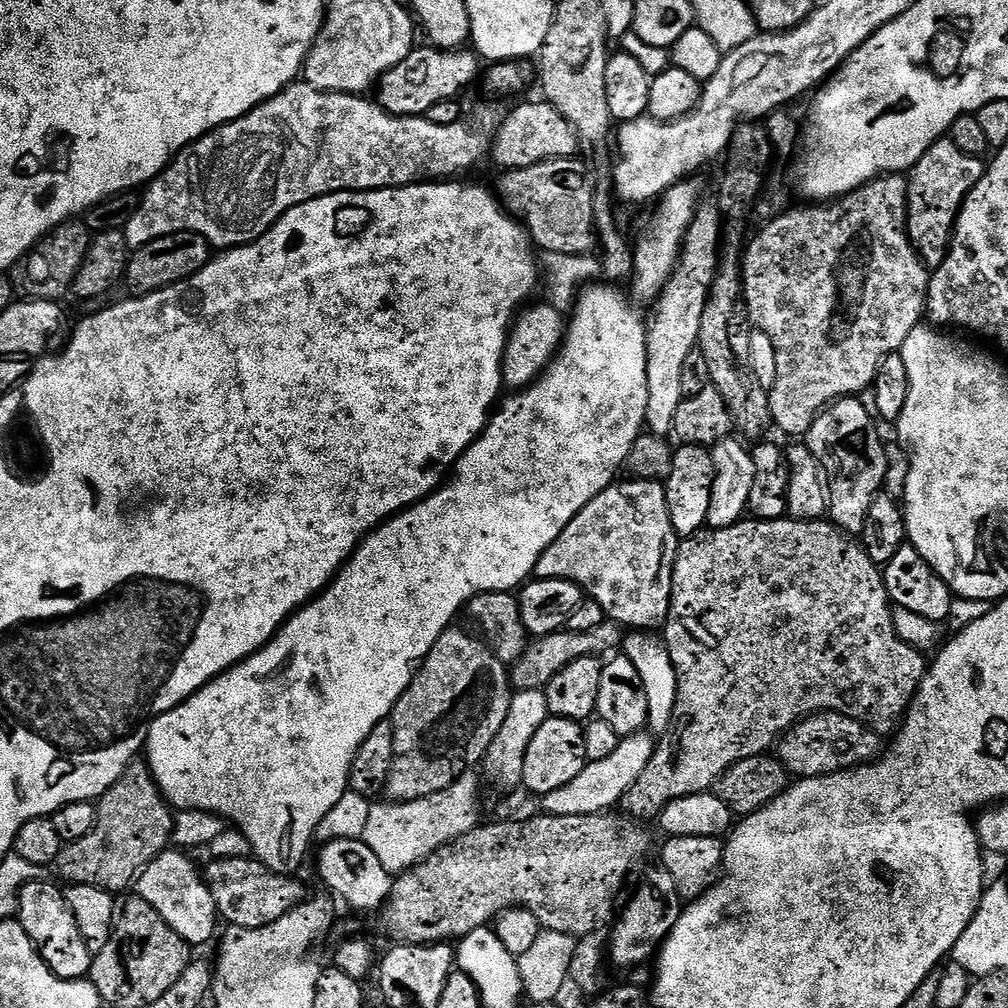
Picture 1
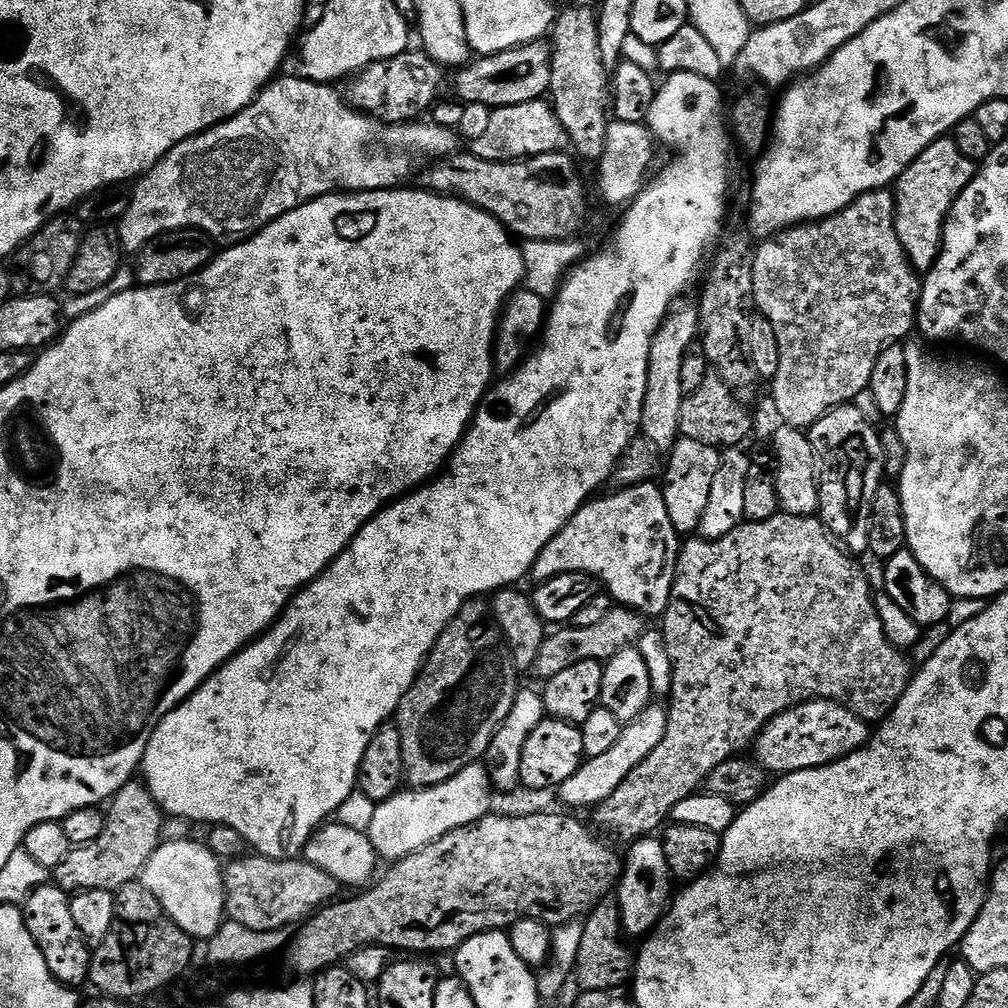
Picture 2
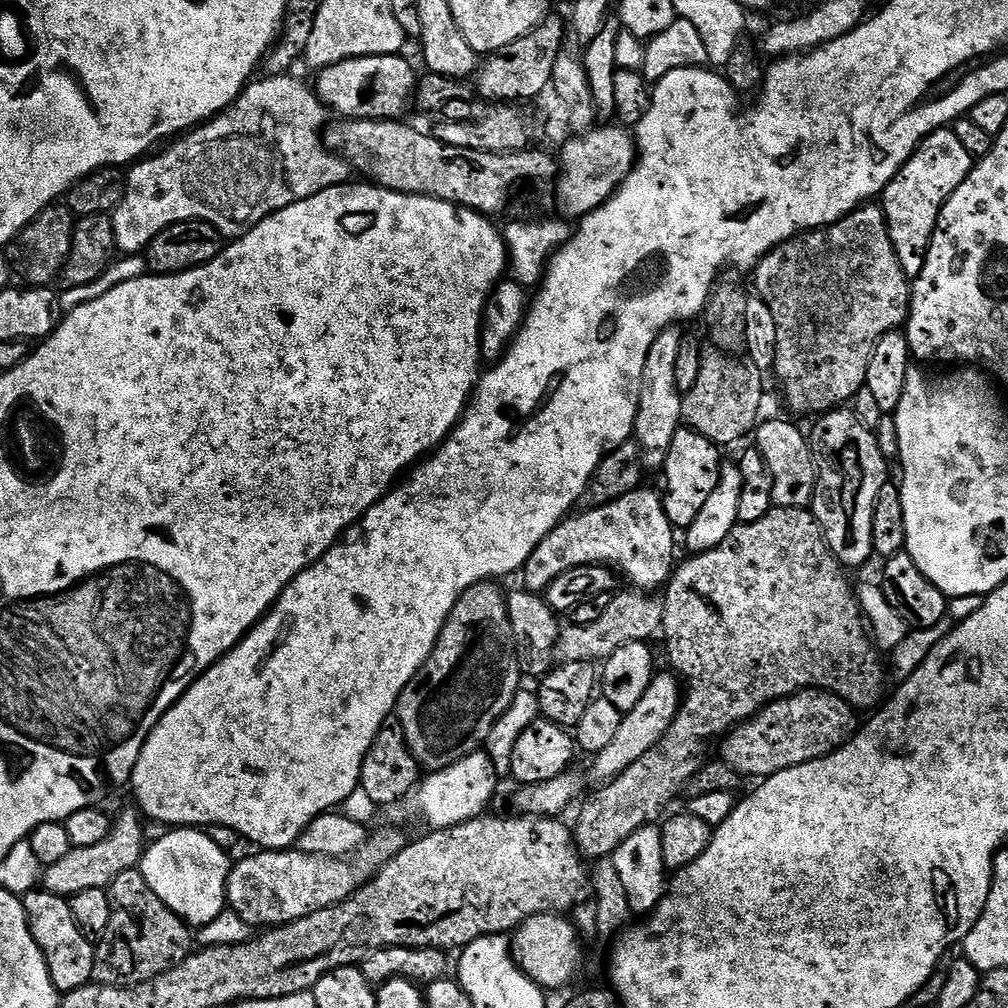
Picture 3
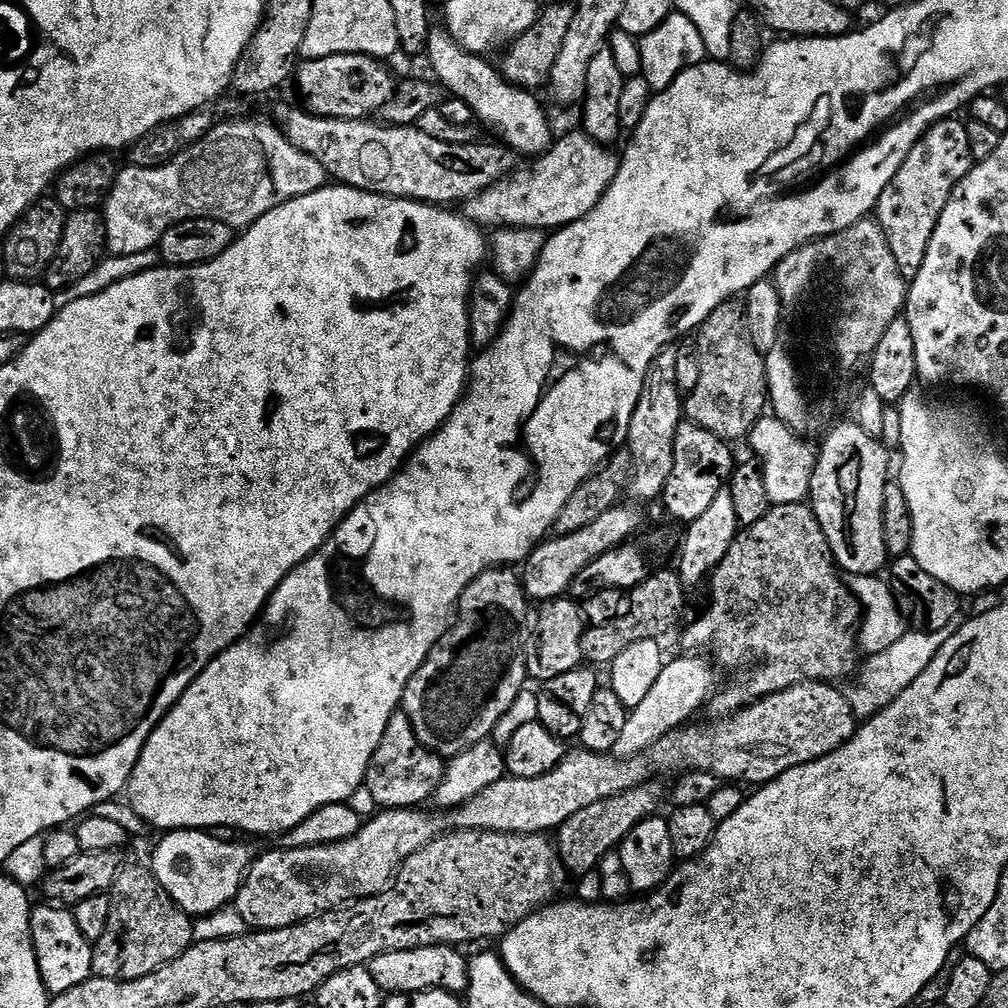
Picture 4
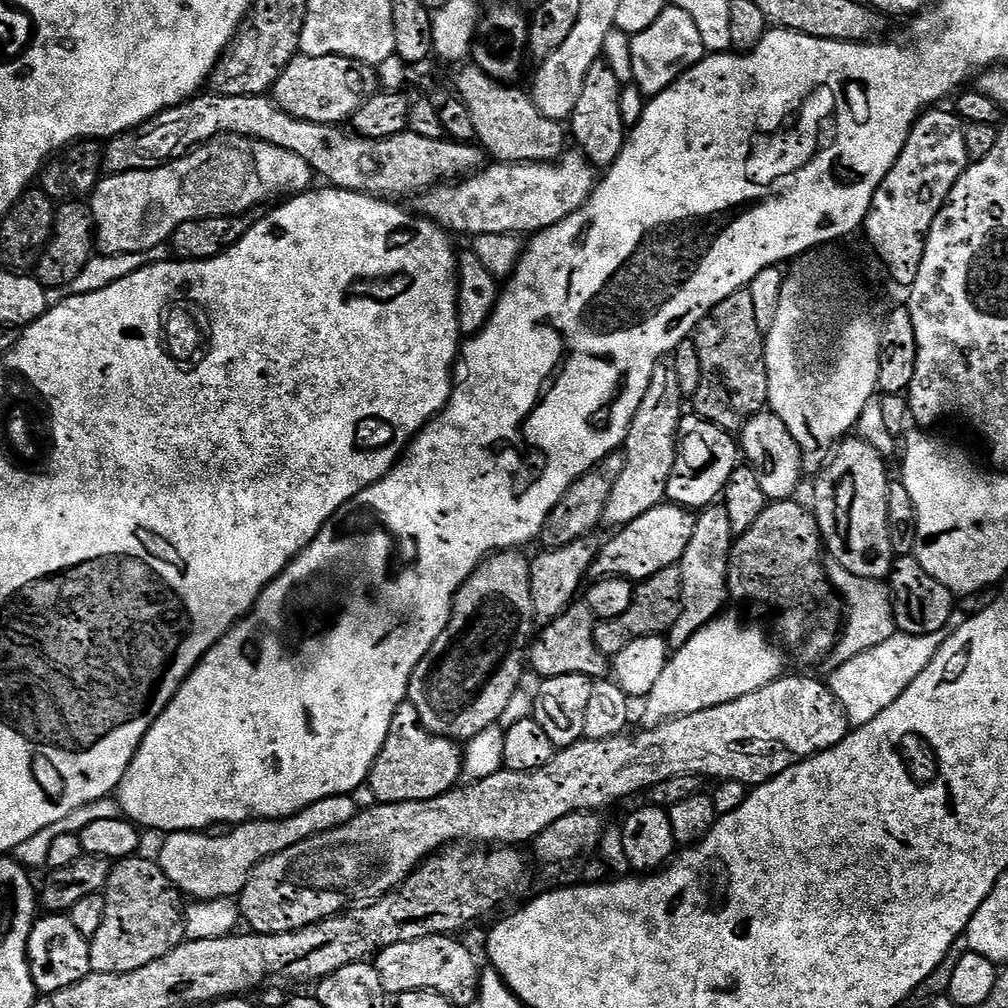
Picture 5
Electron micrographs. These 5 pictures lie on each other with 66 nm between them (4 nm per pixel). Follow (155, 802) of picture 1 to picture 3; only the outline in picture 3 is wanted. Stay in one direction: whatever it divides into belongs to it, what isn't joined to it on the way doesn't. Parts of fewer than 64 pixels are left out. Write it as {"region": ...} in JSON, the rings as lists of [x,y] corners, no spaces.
{"region":[[[139,811],[124,812],[115,817],[112,835],[108,836],[98,846],[73,848],[62,862],[54,862],[43,869],[43,891],[70,898],[74,894],[82,894],[82,890],[95,888],[107,889],[123,872],[131,872],[139,865],[141,856],[146,851],[143,838],[145,821]]]}

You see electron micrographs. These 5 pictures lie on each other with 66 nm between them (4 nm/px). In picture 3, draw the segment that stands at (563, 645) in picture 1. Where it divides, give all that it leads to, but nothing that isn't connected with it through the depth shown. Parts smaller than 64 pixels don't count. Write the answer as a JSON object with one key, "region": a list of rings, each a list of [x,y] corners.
{"region":[[[644,590],[617,591],[612,596],[610,606],[600,613],[599,618],[589,624],[573,623],[572,628],[563,627],[557,644],[555,659],[560,664],[570,662],[603,662],[622,646],[627,644],[643,644],[651,641],[651,636],[659,637],[664,627],[665,601],[659,595],[649,594]]]}

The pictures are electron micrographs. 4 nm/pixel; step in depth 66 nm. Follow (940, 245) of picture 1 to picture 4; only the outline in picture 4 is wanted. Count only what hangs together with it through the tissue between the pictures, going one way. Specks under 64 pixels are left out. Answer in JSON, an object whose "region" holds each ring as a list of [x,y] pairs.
{"region":[[[960,118],[939,120],[928,128],[876,203],[875,219],[879,220],[886,234],[886,242],[890,242],[898,270],[902,270],[904,279],[909,282],[918,270],[922,270],[922,262],[926,262],[926,250],[930,238],[934,238],[934,226],[938,226],[938,218],[942,218],[942,210],[946,210],[952,191],[974,167],[970,142],[966,138],[967,129],[967,123]]]}

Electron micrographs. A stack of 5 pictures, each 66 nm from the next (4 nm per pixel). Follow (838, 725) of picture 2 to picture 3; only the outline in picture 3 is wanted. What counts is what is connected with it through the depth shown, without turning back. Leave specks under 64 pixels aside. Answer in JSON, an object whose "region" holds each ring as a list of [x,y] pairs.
{"region":[[[801,690],[794,696],[788,696],[785,700],[775,700],[773,704],[765,704],[757,716],[753,716],[739,728],[733,728],[727,736],[723,737],[719,755],[741,777],[760,776],[767,778],[778,774],[782,770],[790,770],[794,766],[802,766],[811,760],[820,760],[824,756],[837,752],[843,744],[847,744],[857,731],[857,713],[852,705],[846,703],[841,696],[835,696],[833,692],[821,692],[819,690]]]}

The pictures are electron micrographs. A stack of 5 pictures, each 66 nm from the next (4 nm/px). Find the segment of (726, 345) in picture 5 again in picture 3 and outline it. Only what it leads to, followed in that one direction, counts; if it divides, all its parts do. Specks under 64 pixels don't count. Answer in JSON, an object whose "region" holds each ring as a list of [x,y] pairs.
{"region":[[[719,350],[711,351],[704,352],[702,374],[698,374],[694,390],[683,393],[680,419],[687,427],[702,434],[702,438],[710,438],[710,442],[717,446],[736,444],[743,436],[751,437],[761,419],[760,407],[764,404],[766,376],[750,362],[743,359],[740,361],[735,355]]]}

